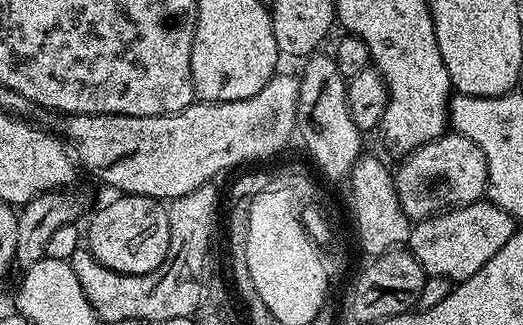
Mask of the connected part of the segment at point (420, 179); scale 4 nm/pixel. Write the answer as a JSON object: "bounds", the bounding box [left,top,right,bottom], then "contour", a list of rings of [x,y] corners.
{"bounds":[395,133,488,221],"contour":[[[445,133],[403,156],[400,168],[395,168],[396,192],[402,209],[413,221],[428,219],[450,207],[478,203],[488,190],[486,157],[470,137]]]}

